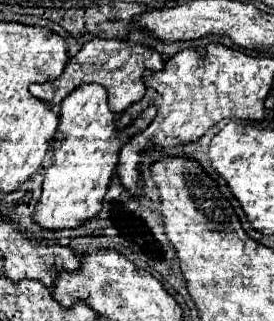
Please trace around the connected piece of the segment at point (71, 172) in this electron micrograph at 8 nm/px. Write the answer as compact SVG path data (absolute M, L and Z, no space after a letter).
M85 83L63 99L59 115L61 123L55 133L53 163L45 173L43 195L33 213L33 219L45 229L77 227L101 211L101 201L111 177L115 175L121 147L131 135L135 135L139 129L145 129L155 119L157 109L151 105L133 125L117 129L117 115L107 105L105 87L97 83Z

